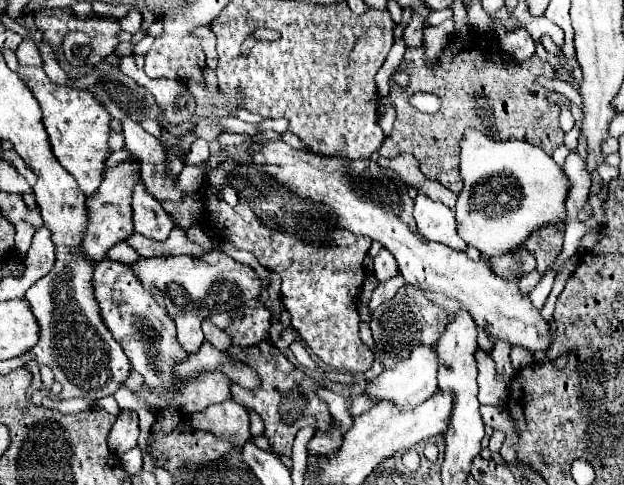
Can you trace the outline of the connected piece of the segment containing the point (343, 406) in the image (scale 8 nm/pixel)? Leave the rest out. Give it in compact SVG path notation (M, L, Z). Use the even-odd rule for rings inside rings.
M320 387L316 393L318 393L318 399L322 399L322 401L328 405L330 415L332 415L334 419L342 421L342 425L344 425L344 429L342 429L342 431L346 431L346 429L352 425L352 419L348 417L350 399L344 399L344 397L340 397L338 393L332 393L332 391L322 389L322 387Z

